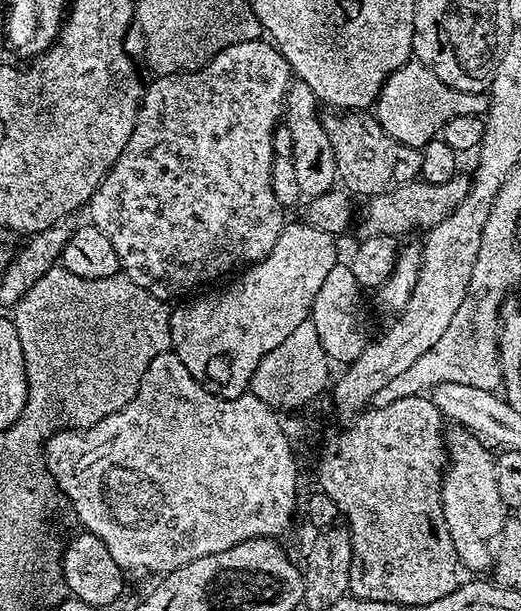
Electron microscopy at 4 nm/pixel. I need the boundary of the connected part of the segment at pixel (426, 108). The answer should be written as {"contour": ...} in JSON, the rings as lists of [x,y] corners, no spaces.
{"contour":[[[412,60],[397,68],[384,80],[379,97],[375,99],[373,117],[389,136],[393,136],[393,140],[406,146],[421,148],[432,141],[443,126],[453,120],[453,116],[486,115],[488,101],[486,93],[474,94],[449,88],[449,84],[437,80],[437,76],[429,72],[429,68]]]}

